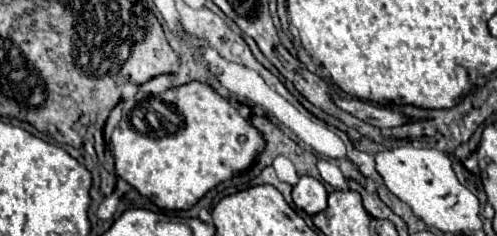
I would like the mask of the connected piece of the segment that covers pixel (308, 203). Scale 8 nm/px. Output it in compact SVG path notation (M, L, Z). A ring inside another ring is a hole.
M301 176L299 184L293 186L293 202L299 210L305 210L309 216L313 216L327 208L327 190L319 180Z

